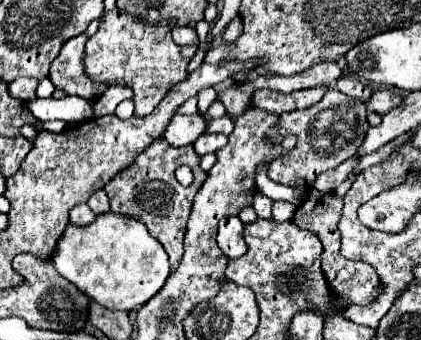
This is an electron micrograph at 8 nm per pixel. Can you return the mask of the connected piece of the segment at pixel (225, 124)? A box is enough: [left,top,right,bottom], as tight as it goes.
[206,115,234,135]

